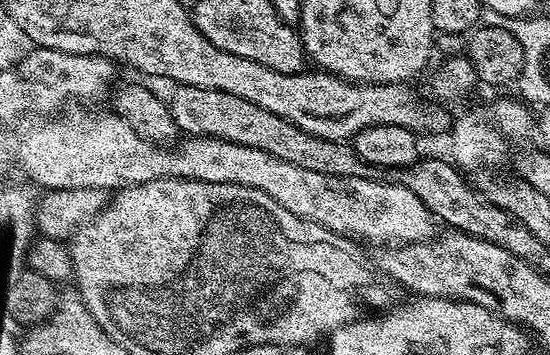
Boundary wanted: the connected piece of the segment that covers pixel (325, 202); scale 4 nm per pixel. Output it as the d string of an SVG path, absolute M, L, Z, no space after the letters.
M79 111L83 112L67 112L64 116L59 116L56 120L51 120L48 124L43 124L40 128L33 129L32 132L20 142L19 160L23 163L23 168L27 171L28 178L32 180L32 182L30 181L32 185L40 184L43 190L75 187L118 190L126 188L128 184L144 184L145 182L165 180L168 178L177 180L200 180L201 182L225 182L226 184L249 186L253 190L261 190L261 194L269 194L269 198L273 198L273 202L277 202L277 206L285 206L285 210L289 210L289 214L297 214L309 222L317 222L321 226L325 226L329 231L337 233L338 236L354 238L359 242L368 240L371 244L379 244L378 246L398 246L400 244L416 244L422 240L432 239L432 237L436 235L435 227L437 227L437 221L435 216L425 206L425 202L421 202L421 198L417 198L417 194L413 194L413 190L409 190L404 184L398 182L382 184L381 181L375 180L376 178L372 178L371 176L334 176L333 174L317 174L317 170L305 170L305 166L293 166L293 162L285 162L281 158L273 158L273 154L265 154L265 150L257 150L253 146L241 146L237 142L229 142L228 140L218 140L212 136L187 136L186 138L180 139L178 142L172 143L170 146L154 144L145 138L141 138L141 134L137 134L137 130L133 130L133 126L129 126L129 122L125 122L120 116L115 115L114 111Z

